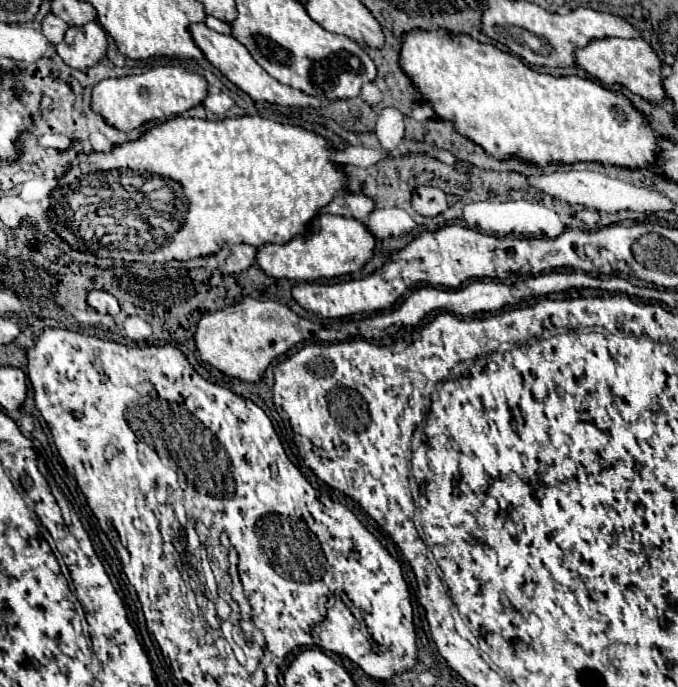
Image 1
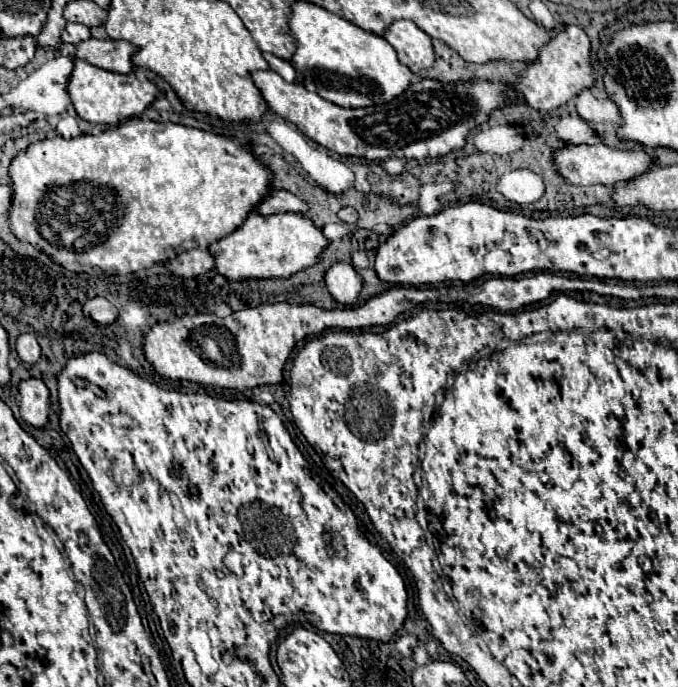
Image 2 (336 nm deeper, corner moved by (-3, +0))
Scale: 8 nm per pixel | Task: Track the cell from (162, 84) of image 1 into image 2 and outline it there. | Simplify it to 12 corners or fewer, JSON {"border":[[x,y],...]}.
{"border":[[81,59],[69,97],[81,119],[117,125],[159,95],[155,81]]}

